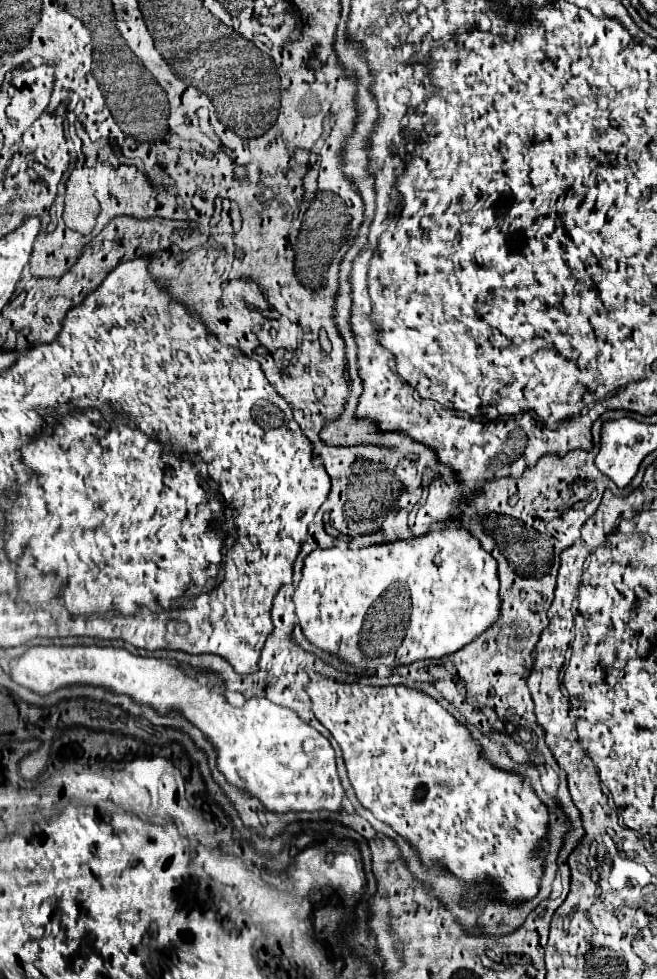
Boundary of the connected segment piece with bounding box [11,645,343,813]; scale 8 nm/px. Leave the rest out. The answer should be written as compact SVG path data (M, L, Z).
M57 645L31 647L15 661L15 665L11 669L11 679L35 693L41 693L41 695L53 693L65 685L89 683L89 685L101 685L115 693L125 693L125 695L133 697L137 703L151 705L161 713L179 709L185 715L185 719L189 719L193 725L197 725L205 733L205 737L209 737L209 741L217 747L217 767L225 773L227 781L245 789L247 793L259 797L269 811L277 811L277 813L285 813L289 809L295 809L295 811L317 811L317 809L339 811L339 807L343 807L343 803L341 803L343 787L337 777L335 751L333 751L331 743L315 729L311 731L311 727L305 721L301 721L291 709L275 705L269 699L253 697L243 707L229 705L221 697L219 691L209 689L199 681L187 679L179 667L167 665L165 659L159 659L159 673L157 673L157 659L133 655L123 647L97 647L97 645L91 645L91 647L57 647Z

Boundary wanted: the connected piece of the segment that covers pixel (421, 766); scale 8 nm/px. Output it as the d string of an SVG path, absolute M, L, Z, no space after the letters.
M313 675L307 693L315 717L331 731L343 751L347 773L361 805L377 819L389 823L399 835L407 837L417 847L425 865L439 861L467 883L491 877L501 885L501 899L505 901L525 901L537 895L543 859L537 857L535 851L539 847L545 851L543 837L549 821L547 807L521 777L507 775L483 761L467 727L463 727L435 699L403 685L363 687Z

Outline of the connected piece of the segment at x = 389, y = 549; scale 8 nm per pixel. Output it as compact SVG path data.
M457 523L413 541L383 543L357 551L339 547L315 549L305 557L301 573L293 603L303 635L315 647L355 669L367 671L379 665L411 665L415 661L449 657L485 633L501 615L497 561Z

